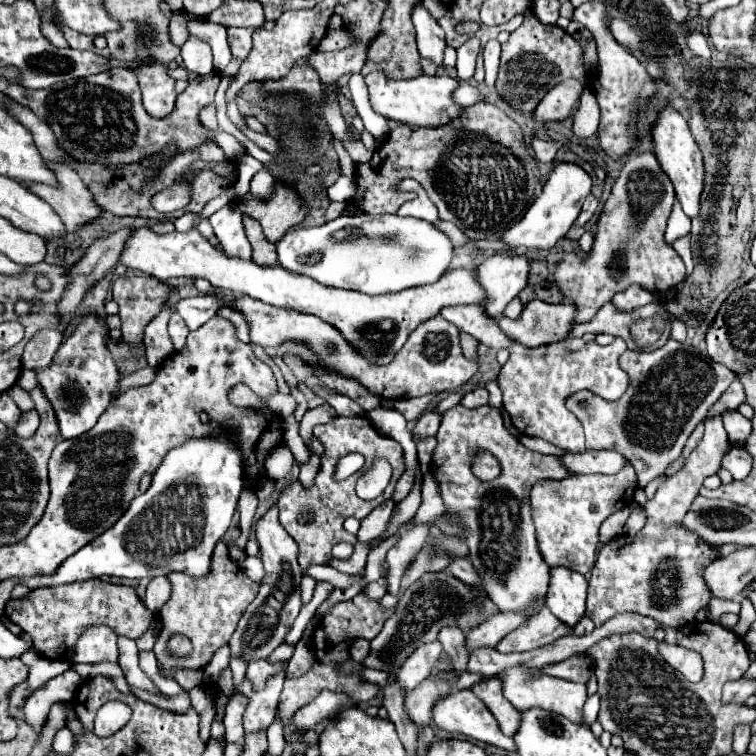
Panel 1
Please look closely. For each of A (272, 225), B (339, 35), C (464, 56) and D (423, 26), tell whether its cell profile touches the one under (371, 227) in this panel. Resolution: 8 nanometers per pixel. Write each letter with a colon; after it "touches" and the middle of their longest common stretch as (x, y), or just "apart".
A: touches (284, 234)
B: apart
C: apart
D: apart

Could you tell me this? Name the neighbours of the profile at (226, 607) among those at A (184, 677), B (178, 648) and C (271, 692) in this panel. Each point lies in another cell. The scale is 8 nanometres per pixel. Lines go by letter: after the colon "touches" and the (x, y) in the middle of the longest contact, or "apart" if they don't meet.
A: touches (185, 669)
B: touches (175, 655)
C: apart

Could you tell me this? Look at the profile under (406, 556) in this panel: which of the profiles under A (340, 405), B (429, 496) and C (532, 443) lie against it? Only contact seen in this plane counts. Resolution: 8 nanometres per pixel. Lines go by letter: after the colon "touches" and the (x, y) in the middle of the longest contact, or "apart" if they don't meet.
A: apart
B: touches (422, 522)
C: apart

